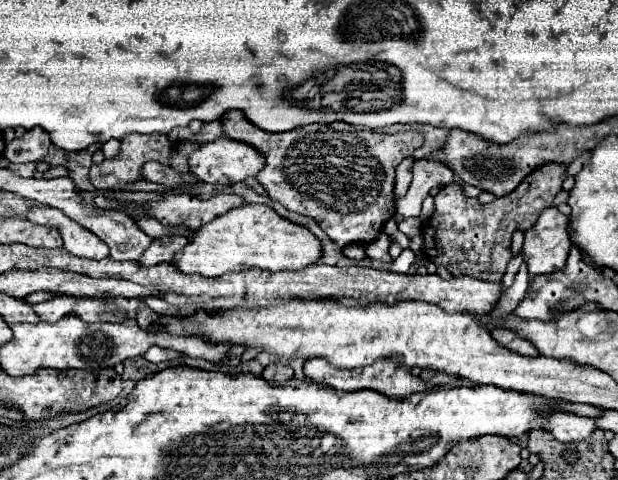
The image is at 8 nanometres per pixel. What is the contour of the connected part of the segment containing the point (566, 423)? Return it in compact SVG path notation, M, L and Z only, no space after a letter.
M557 412L553 414L553 422L549 422L545 430L549 430L559 442L581 442L597 430L597 418Z

